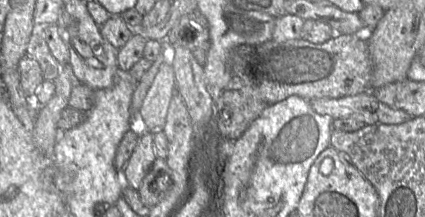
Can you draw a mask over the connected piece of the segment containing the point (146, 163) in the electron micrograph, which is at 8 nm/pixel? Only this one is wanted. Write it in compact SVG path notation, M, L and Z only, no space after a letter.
M146 131L140 135L131 157L122 169L130 187L135 190L140 188L143 178L149 172L156 158L153 134Z

